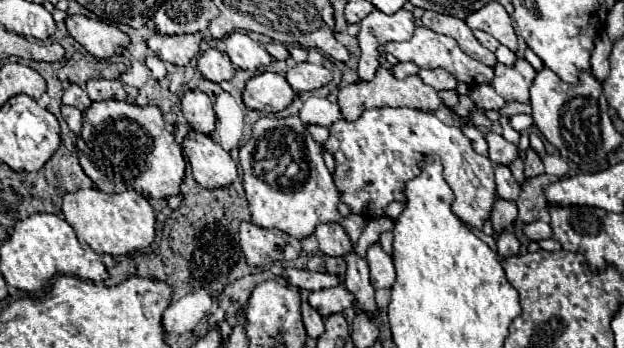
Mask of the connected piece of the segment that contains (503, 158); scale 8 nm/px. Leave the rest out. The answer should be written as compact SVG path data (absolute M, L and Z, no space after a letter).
M487 132L485 140L489 144L489 160L493 164L511 164L517 158L517 146L507 142L501 134L497 132Z

